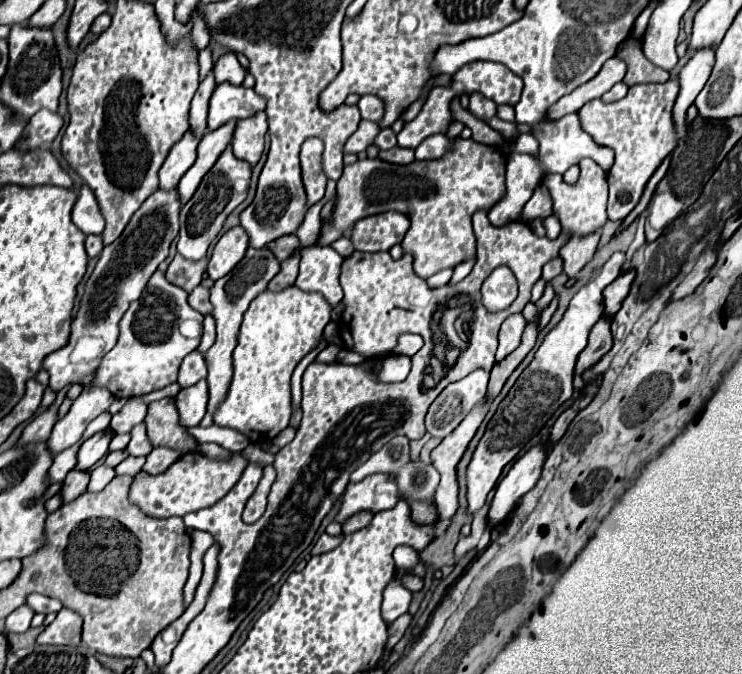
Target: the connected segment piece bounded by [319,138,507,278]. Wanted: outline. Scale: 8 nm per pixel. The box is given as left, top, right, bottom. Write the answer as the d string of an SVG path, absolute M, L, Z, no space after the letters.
M457 140L445 158L435 162L413 162L409 166L397 166L379 158L357 160L345 166L343 176L337 182L337 204L333 210L333 222L325 222L321 228L319 244L331 244L351 228L357 220L397 210L409 214L411 228L401 246L413 254L413 268L421 278L429 278L443 268L453 268L461 260L475 256L475 234L471 228L471 216L477 210L489 210L503 198L505 192L505 154L497 146L485 146L475 140Z

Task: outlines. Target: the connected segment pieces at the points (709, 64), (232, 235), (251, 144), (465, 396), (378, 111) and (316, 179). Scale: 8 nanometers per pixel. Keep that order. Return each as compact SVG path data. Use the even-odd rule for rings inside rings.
M717 46L697 50L695 56L679 72L679 76L681 76L681 92L679 92L675 108L673 108L673 118L675 118L677 132L685 130L685 112L693 104L697 94L703 90L711 70L713 70L715 50L717 50Z
M235 226L227 234L223 234L215 244L213 256L209 260L207 268L209 278L219 280L221 276L229 274L235 268L235 264L245 256L247 246L249 246L249 236L241 226Z
M259 112L253 118L245 118L237 122L235 134L233 134L233 154L239 160L249 162L249 166L255 166L263 154L265 146L265 132L267 132L267 116L265 112Z
M473 372L471 376L449 384L431 404L425 416L425 428L433 438L445 438L451 434L469 410L485 396L489 376L485 372ZM481 380L481 384L477 384Z
M369 94L361 96L359 110L361 110L361 118L363 120L379 122L383 118L383 100L379 100L377 96L369 96Z
M309 138L301 146L301 171L302 180L307 190L307 204L315 204L323 198L327 176L321 166L321 154L323 154L323 142L319 138Z

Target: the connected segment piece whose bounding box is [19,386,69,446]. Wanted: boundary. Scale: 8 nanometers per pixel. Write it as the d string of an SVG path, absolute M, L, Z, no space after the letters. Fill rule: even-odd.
M65 386L61 392L57 392L55 402L53 402L43 414L35 416L35 418L31 420L31 424L27 424L27 428L23 430L23 436L21 436L21 440L19 440L21 446L23 446L23 444L29 444L29 442L47 440L47 438L51 436L51 428L53 428L53 424L57 422L57 412L59 412L61 402L63 402L65 396L67 396L67 390L69 390L69 386Z

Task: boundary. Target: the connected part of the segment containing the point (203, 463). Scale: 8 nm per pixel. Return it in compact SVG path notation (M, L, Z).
M197 450L187 452L167 472L159 476L149 476L145 472L139 472L129 490L129 498L145 514L155 518L185 516L189 512L197 512L201 508L209 508L215 502L219 502L239 482L247 464L249 464L247 458L243 458L241 454L231 454L229 458L221 460L221 458L209 458Z

